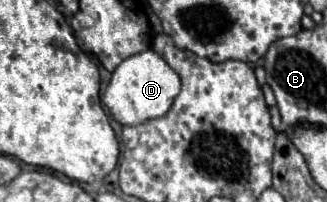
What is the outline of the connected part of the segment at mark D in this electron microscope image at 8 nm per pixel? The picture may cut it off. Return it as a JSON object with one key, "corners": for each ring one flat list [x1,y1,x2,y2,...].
{"corners":[[147,49,143,53,127,57,113,71,108,87,101,96,101,102,117,123,121,123,123,127,135,127,149,119,163,117,171,109,179,87,179,75,153,49]]}

